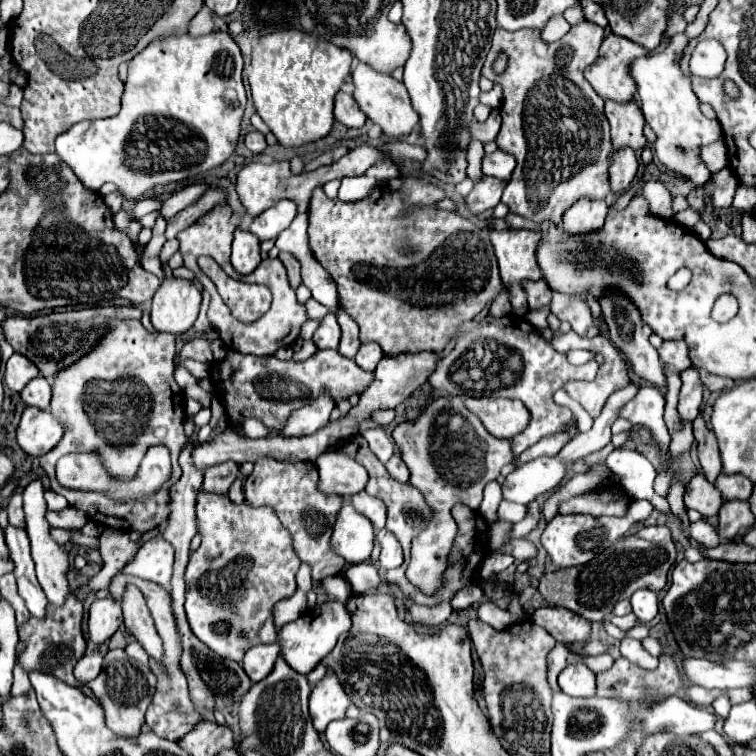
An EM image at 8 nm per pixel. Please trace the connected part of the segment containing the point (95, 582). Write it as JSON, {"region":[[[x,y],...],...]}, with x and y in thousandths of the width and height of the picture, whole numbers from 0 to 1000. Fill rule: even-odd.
{"region":[[[138,697],[135,708],[132,708],[132,734],[138,739],[138,750],[132,753],[132,758],[127,763],[122,763],[114,774],[108,774],[108,776],[103,776],[98,782],[101,792],[114,795],[122,782],[140,779],[143,769],[151,761],[156,761],[164,753],[167,745],[172,745],[177,739],[177,734],[185,726],[185,721],[190,721],[190,716],[196,716],[196,713],[209,710],[212,705],[214,705],[214,697],[206,697],[201,702],[193,702],[183,716],[172,716],[169,702]]]}

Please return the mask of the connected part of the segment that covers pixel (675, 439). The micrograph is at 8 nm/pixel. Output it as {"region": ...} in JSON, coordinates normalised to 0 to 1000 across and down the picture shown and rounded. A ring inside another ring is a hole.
{"region":[[[881,488],[884,499],[884,515],[881,515],[881,544],[878,544],[878,557],[884,565],[884,573],[889,578],[886,583],[886,597],[889,602],[899,602],[913,594],[918,586],[915,575],[915,560],[902,557],[897,549],[897,520],[899,520],[899,496],[889,488]]]}

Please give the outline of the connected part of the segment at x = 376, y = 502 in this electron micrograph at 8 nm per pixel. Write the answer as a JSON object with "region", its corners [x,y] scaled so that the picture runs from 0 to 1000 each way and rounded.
{"region":[[[476,649],[476,652],[466,655],[466,668],[492,689],[497,702],[508,700],[508,694],[511,694],[511,668],[500,657],[492,657],[484,649]]]}

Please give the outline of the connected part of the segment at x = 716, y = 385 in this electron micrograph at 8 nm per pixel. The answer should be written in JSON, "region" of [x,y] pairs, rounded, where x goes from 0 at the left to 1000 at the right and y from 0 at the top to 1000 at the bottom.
{"region":[[[926,488],[926,501],[929,501],[929,507],[931,507],[939,517],[960,517],[960,515],[966,515],[966,512],[971,509],[968,501],[952,499],[952,496],[942,496],[942,493],[931,491],[931,488]]]}

